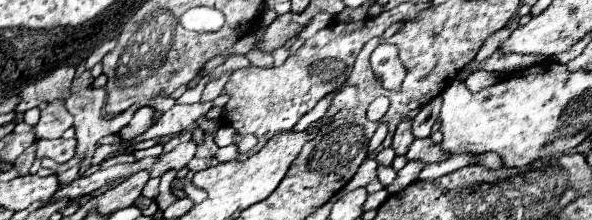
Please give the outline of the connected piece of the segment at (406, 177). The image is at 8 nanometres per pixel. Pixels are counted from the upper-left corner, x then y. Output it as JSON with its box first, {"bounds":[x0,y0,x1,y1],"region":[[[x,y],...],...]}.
{"bounds":[386,160,425,194],"region":[[[410,160],[408,163],[398,171],[398,176],[396,180],[387,186],[386,189],[390,194],[396,194],[396,192],[400,192],[412,182],[417,181],[418,175],[422,171],[425,164],[419,160]]]}

